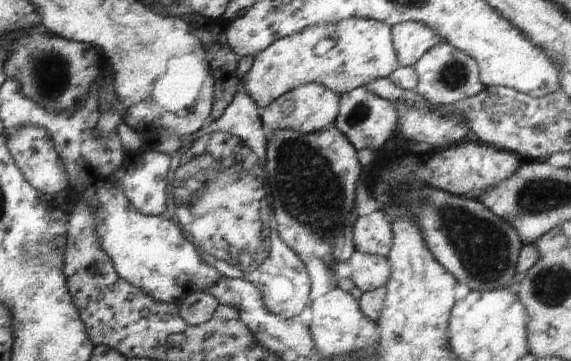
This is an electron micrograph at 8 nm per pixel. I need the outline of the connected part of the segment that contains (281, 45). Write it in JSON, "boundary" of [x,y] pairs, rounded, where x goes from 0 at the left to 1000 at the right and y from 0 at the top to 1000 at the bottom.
{"boundary":[[[615,47],[599,58],[574,61],[571,69],[531,75],[525,86],[487,105],[443,152],[438,191],[417,224],[420,244],[441,271],[441,280],[447,280],[450,296],[462,296],[489,263],[524,235],[560,233],[595,263],[639,238],[657,219],[676,216],[699,183],[685,122],[685,75],[673,61]]]}

